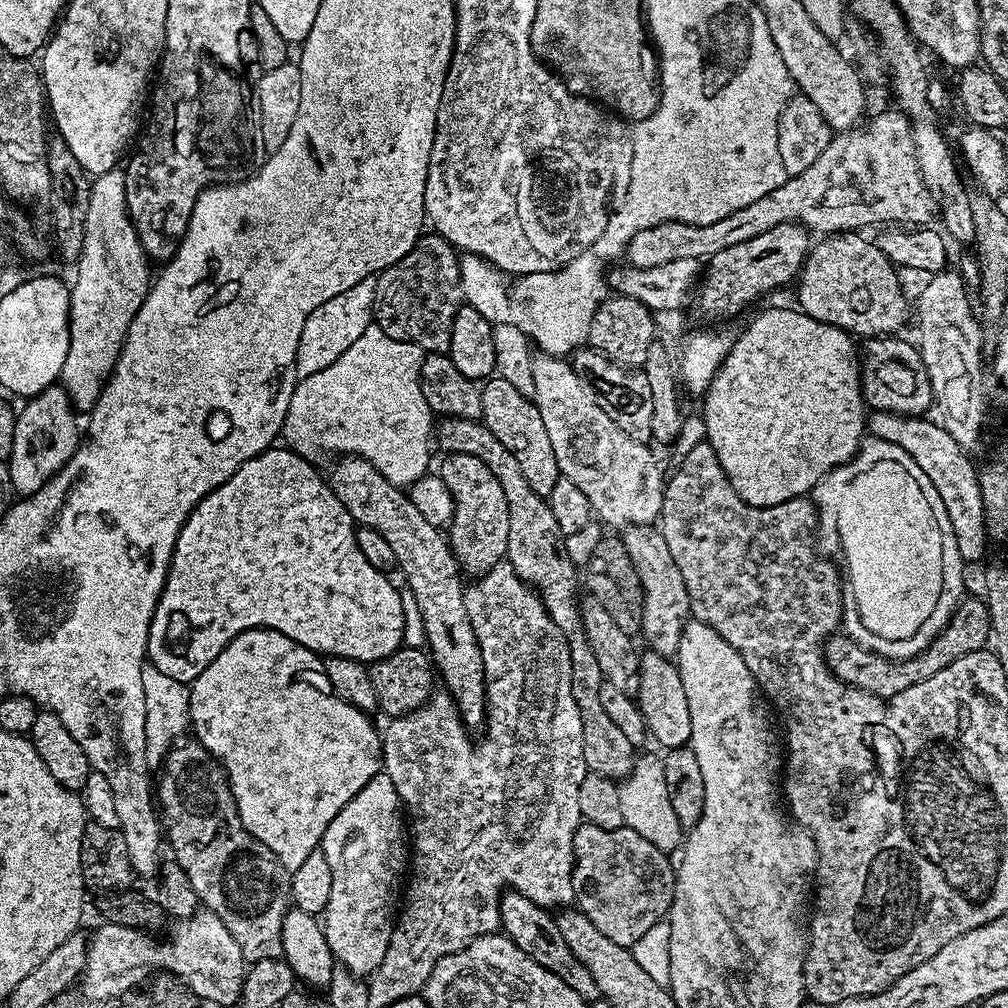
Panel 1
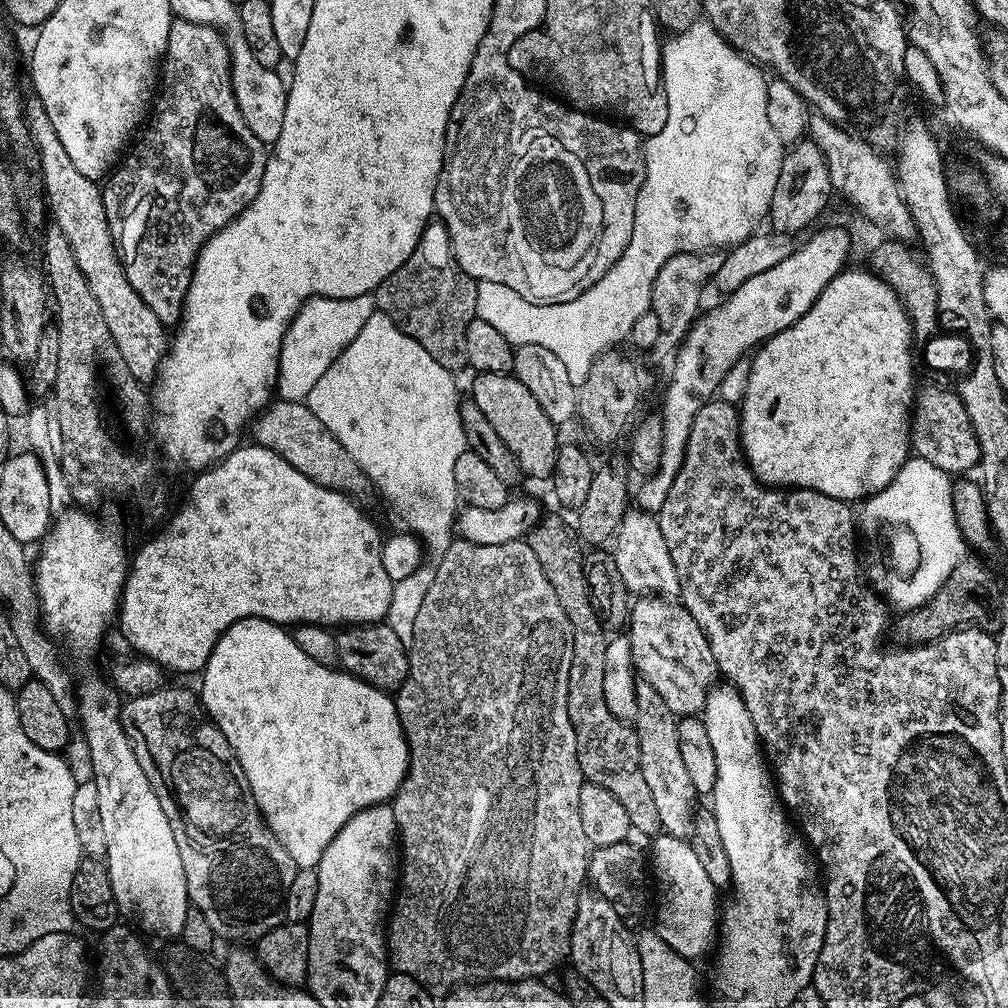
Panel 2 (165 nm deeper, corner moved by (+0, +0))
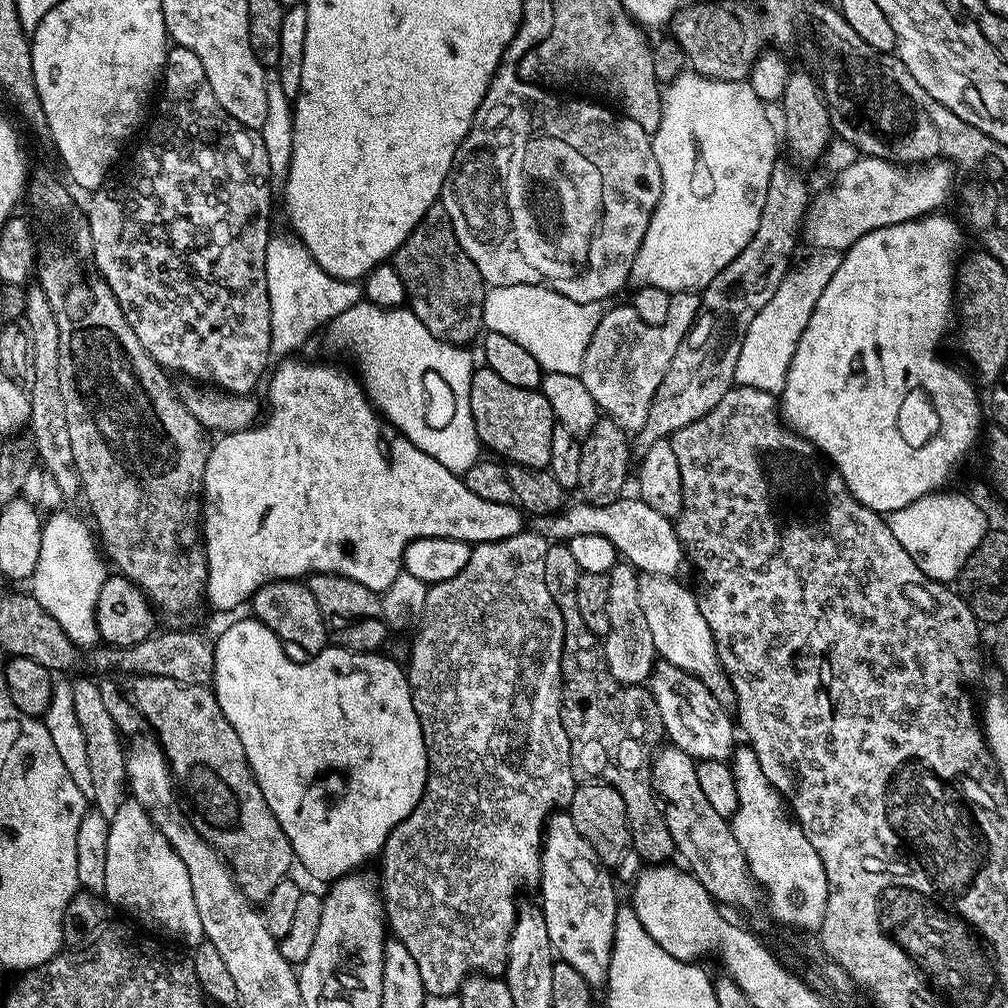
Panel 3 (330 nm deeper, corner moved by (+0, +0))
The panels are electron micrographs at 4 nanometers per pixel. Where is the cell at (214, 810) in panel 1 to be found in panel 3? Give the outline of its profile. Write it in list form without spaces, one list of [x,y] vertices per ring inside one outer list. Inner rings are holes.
[[[123,674],[109,675],[99,681],[99,686],[102,703],[106,710],[110,710],[110,718],[114,718],[121,733],[139,733],[143,729],[140,727],[144,720],[152,727],[151,735],[164,750],[164,759],[168,761],[175,791],[183,803],[184,800],[188,803],[188,823],[206,843],[226,857],[226,863],[232,869],[232,877],[236,879],[244,897],[252,904],[263,905],[274,888],[291,873],[288,871],[294,868],[292,847],[286,834],[282,834],[282,826],[278,826],[278,818],[274,818],[270,806],[266,806],[266,798],[262,798],[262,790],[248,765],[246,750],[242,750],[242,738],[238,738],[238,730],[226,722],[215,692],[203,684],[189,686],[170,678]]]

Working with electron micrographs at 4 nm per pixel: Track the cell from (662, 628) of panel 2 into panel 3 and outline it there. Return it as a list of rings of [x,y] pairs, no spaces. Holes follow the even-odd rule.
[[[660,662],[653,668],[646,684],[654,702],[658,702],[658,714],[662,714],[664,734],[671,747],[682,749],[697,762],[727,761],[731,757],[738,744],[738,728],[733,713],[720,704],[714,694],[710,694],[710,690],[698,677],[683,672],[673,664]]]

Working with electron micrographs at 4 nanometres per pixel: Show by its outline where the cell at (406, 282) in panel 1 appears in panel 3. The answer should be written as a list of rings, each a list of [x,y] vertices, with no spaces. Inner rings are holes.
[[[436,203],[426,210],[422,222],[414,226],[410,238],[396,251],[394,267],[398,278],[402,278],[407,307],[434,338],[447,344],[468,346],[476,335],[476,339],[481,335],[486,285],[478,266],[462,250],[446,206]]]

